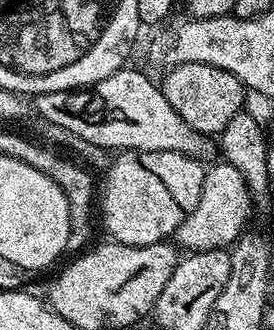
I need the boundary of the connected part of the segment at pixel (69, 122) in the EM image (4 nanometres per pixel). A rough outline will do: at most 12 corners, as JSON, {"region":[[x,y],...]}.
{"region":[[141,70],[36,93],[34,112],[108,151],[202,158],[204,134]]}

